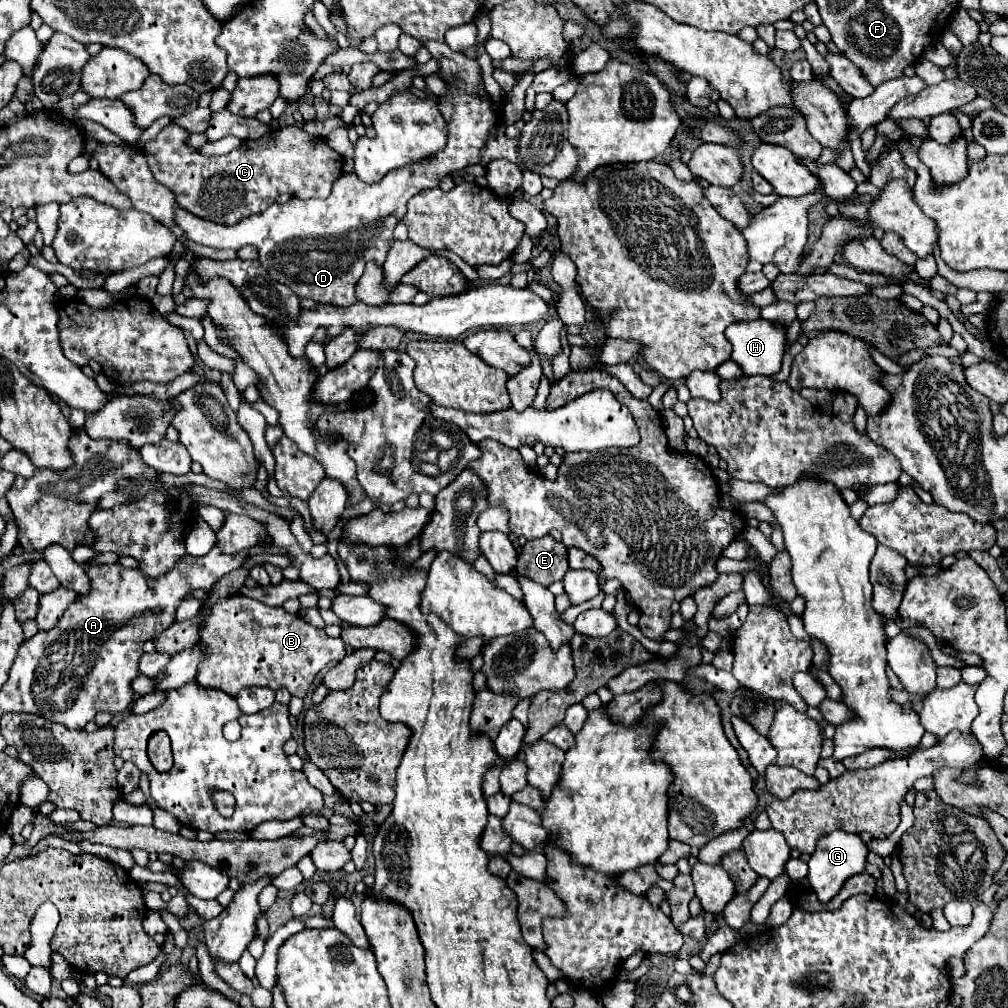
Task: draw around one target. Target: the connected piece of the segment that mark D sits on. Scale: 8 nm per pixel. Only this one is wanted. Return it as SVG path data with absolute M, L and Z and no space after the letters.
M447 86L447 94L443 94L443 98L439 98L439 110L449 124L447 126L449 142L447 142L445 150L441 150L439 154L429 156L425 160L415 160L415 164L405 164L403 168L391 170L377 184L365 184L357 178L357 174L343 174L333 184L331 196L325 200L291 198L289 202L273 204L271 208L267 208L267 212L249 216L231 228L221 226L221 224L213 224L209 220L197 218L197 216L191 216L187 210L175 206L175 224L183 230L183 236L195 244L203 244L203 246L211 246L215 249L233 250L243 248L247 244L255 246L259 250L261 266L265 270L269 270L269 274L277 282L287 284L299 298L311 298L315 302L333 304L333 306L351 306L357 302L355 284L363 276L365 264L375 262L375 264L383 266L387 252L393 244L393 228L399 220L403 220L403 216L407 212L407 200L411 200L411 196L419 194L423 188L437 188L441 176L461 172L469 166L479 164L481 162L481 148L485 146L491 128L499 126L499 122L501 122L501 112L499 110L495 112L491 108L491 94L485 90L479 94L469 94L465 90Z

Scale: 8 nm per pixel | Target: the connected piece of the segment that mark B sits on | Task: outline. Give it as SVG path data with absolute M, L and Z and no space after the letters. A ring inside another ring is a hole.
M235 594L223 600L217 600L215 604L203 604L201 606L201 628L199 628L199 642L197 646L207 652L199 664L199 672L195 682L203 688L217 688L227 692L229 696L237 696L239 690L251 688L251 686L265 686L271 690L289 690L291 696L305 698L313 678L319 674L321 668L325 668L331 662L339 662L345 658L345 644L341 638L331 638L325 634L325 630L315 628L313 624L305 622L299 614L289 614L281 606L271 608L265 606L259 600Z

